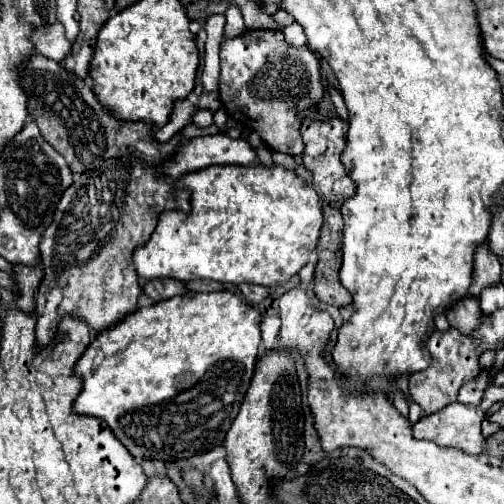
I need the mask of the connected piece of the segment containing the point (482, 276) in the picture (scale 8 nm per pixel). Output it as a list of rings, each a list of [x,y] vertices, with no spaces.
[[[486,240],[486,244],[482,244],[482,248],[478,248],[474,256],[474,282],[470,284],[470,294],[480,296],[482,288],[492,286],[498,280],[500,280],[500,262],[490,252],[488,240]]]

